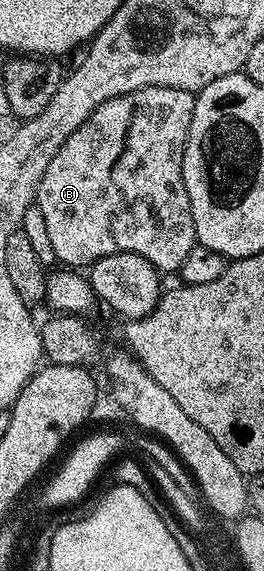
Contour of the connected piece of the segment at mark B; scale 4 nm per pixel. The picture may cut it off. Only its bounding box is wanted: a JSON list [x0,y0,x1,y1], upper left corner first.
[36,87,196,272]

